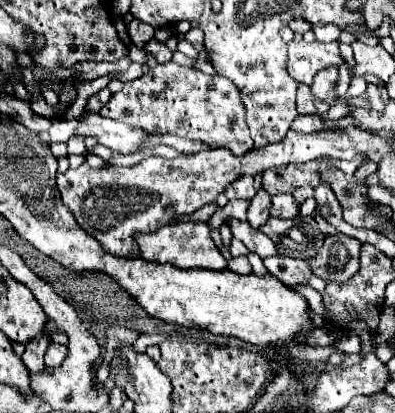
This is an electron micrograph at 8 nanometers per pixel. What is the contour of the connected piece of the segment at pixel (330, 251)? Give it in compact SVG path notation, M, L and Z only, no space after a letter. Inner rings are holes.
M325 236L321 250L309 258L307 264L311 266L311 272L323 280L345 282L359 270L359 248L361 242L351 236Z

